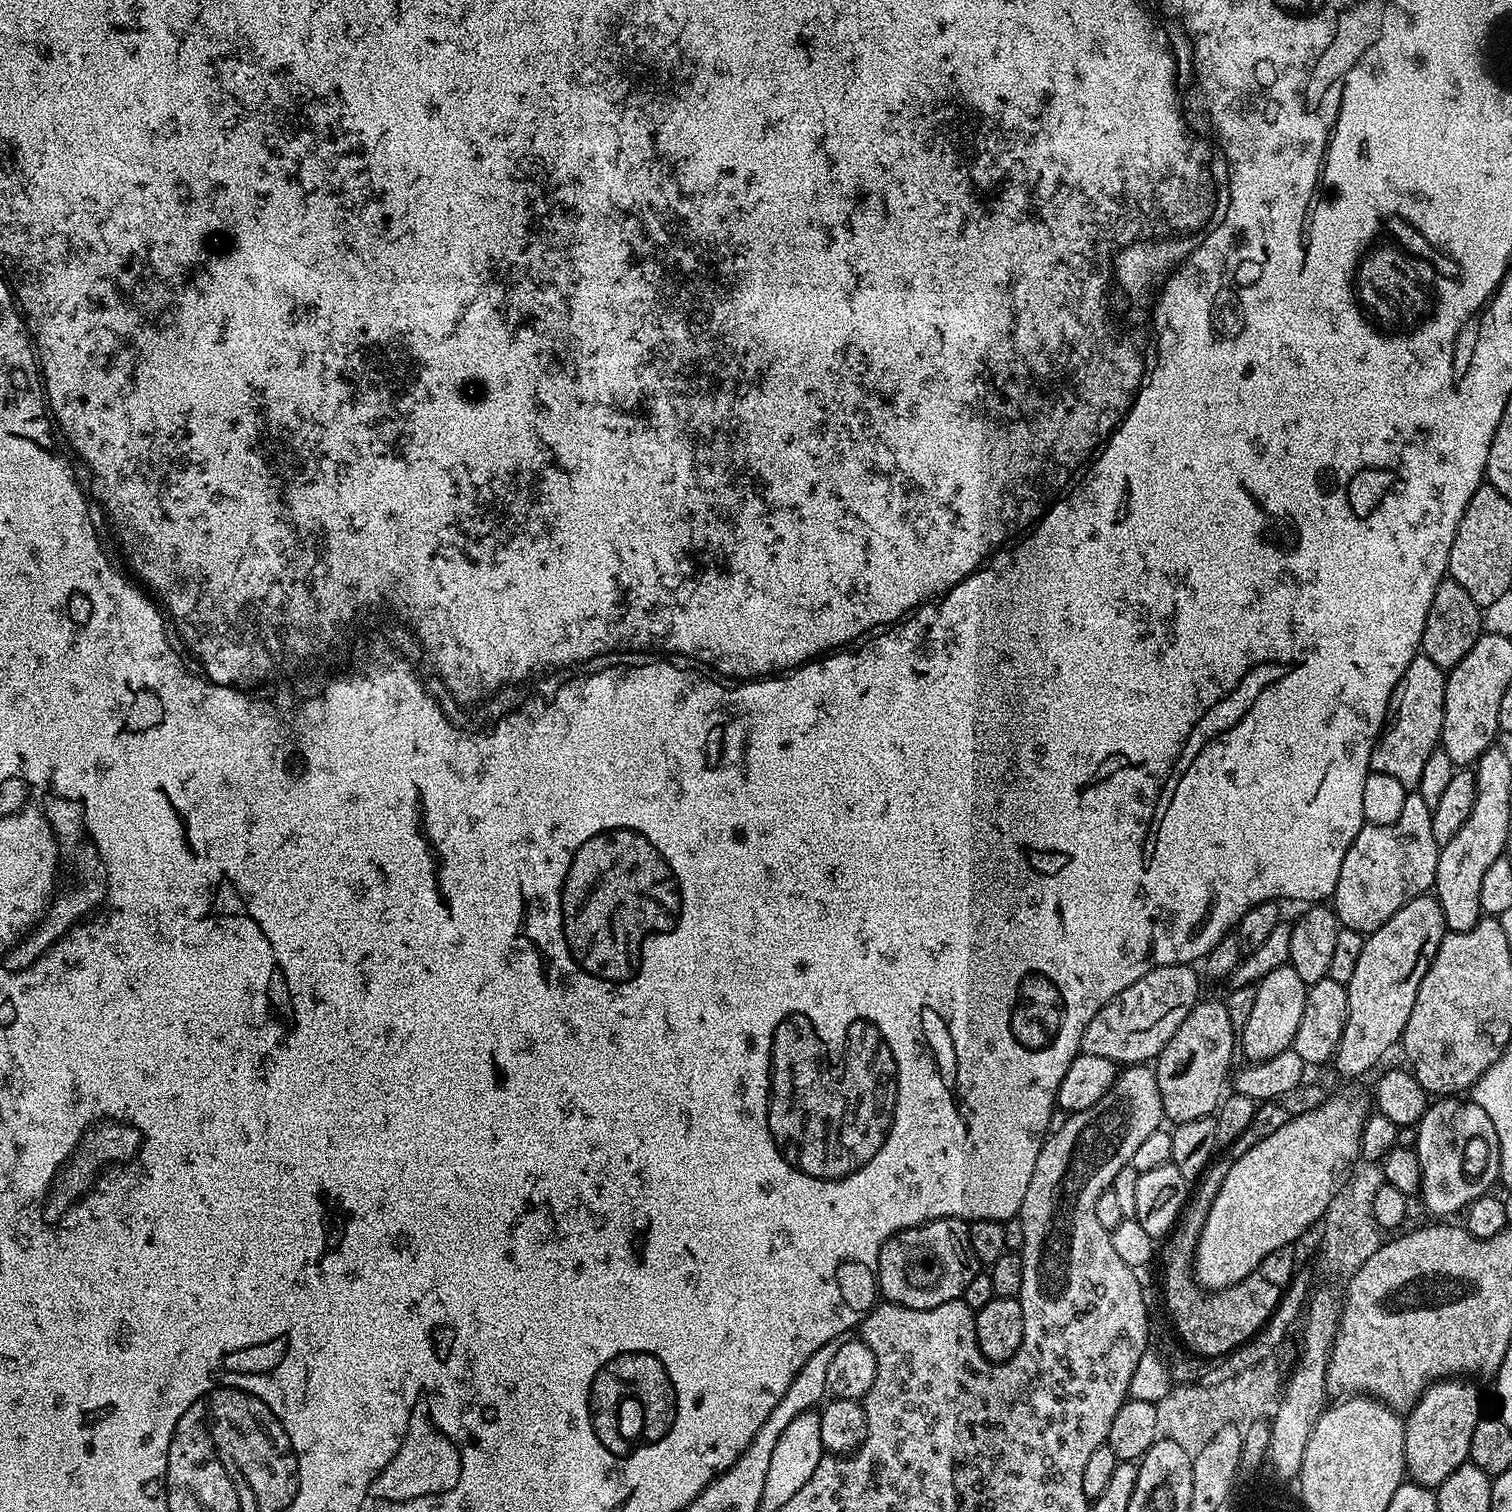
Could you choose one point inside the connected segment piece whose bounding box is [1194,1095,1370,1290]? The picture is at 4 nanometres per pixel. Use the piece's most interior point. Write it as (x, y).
(1284, 1183)

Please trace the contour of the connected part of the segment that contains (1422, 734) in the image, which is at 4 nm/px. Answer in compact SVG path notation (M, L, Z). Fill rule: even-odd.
M1418 654L1410 662L1410 666L1406 666L1398 688L1394 715L1387 721L1379 740L1372 748L1370 769L1393 776L1402 786L1412 790L1419 785L1426 761L1430 759L1430 754L1438 751L1440 744L1446 702L1445 669L1435 665L1428 656Z

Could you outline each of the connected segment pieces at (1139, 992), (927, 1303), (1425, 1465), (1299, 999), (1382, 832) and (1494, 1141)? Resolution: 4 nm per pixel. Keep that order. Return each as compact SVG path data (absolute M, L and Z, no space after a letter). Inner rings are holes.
M1167 964L1151 968L1138 982L1126 986L1113 1000L1106 1002L1082 1034L1080 1052L1110 1058L1117 1066L1155 1061L1160 1051L1174 1038L1178 1026L1201 999L1200 980L1192 964Z
M947 1216L928 1220L913 1228L903 1228L886 1238L886 1242L880 1245L876 1282L879 1295L885 1301L914 1310L926 1310L961 1299L966 1285L977 1271L978 1261L970 1246L968 1224Z
M1441 1378L1425 1389L1404 1420L1404 1471L1407 1479L1435 1490L1468 1460L1474 1426L1482 1419L1480 1392L1464 1378Z
M1283 964L1278 970L1270 970L1266 978L1256 985L1254 1010L1250 1010L1250 1018L1246 1018L1246 1026L1239 1029L1238 1048L1244 1052L1244 1060L1248 1062L1274 1058L1276 1054L1291 1048L1294 1034L1298 1034L1298 1022L1302 1022L1302 1010L1306 1006L1308 985L1298 978L1298 973L1291 964Z
M1408 794L1397 821L1390 825L1365 823L1346 850L1334 897L1336 919L1343 927L1365 934L1390 922L1406 902L1425 895L1435 885L1440 849L1434 842L1432 810L1419 794Z
M1440 1098L1435 1102L1429 1103L1428 1109L1424 1111L1424 1116L1420 1119L1419 1124L1415 1125L1417 1130L1416 1153L1418 1154L1418 1162L1422 1170L1422 1178L1420 1179L1419 1199L1424 1199L1424 1208L1429 1212L1432 1218L1452 1218L1457 1214L1463 1213L1468 1205L1476 1199L1478 1189L1476 1189L1476 1180L1484 1180L1488 1176L1488 1168L1495 1169L1500 1158L1500 1147L1498 1146L1498 1134L1494 1130L1494 1122L1490 1122L1486 1110L1482 1110L1482 1106L1478 1106L1471 1098Z

